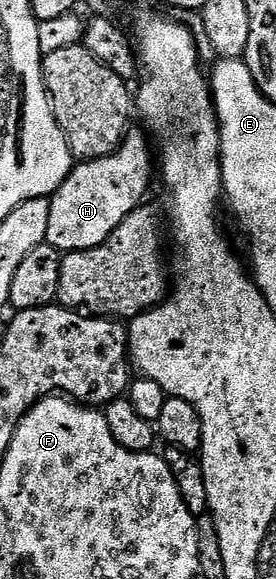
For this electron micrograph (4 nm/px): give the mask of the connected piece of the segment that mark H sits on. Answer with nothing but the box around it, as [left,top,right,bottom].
[48,133,149,252]

